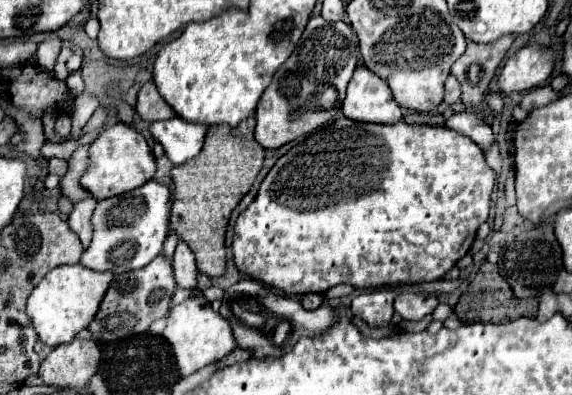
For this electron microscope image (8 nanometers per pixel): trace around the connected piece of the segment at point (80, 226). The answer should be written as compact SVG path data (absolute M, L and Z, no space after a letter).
M88 197L88 199L82 199L78 203L74 203L74 209L68 217L69 227L80 237L82 245L88 247L90 243L90 237L92 237L92 225L90 225L90 215L96 207L96 199Z

